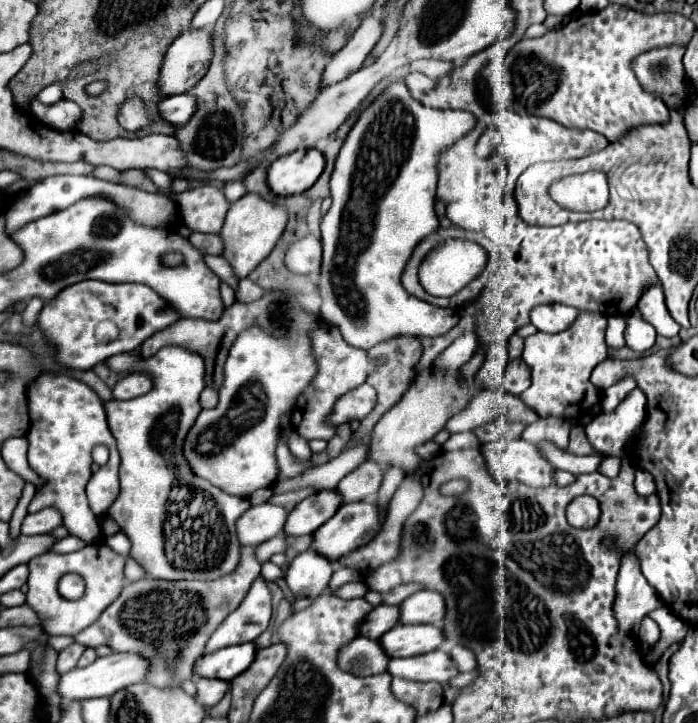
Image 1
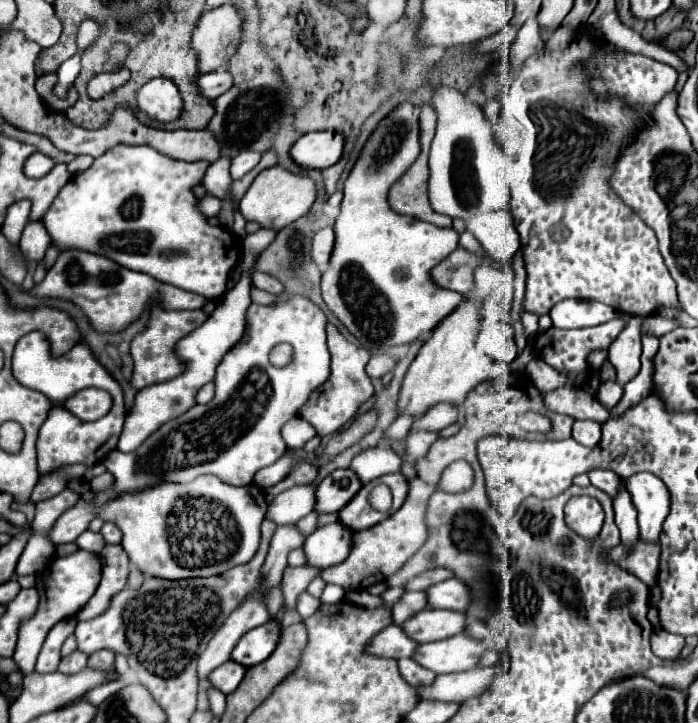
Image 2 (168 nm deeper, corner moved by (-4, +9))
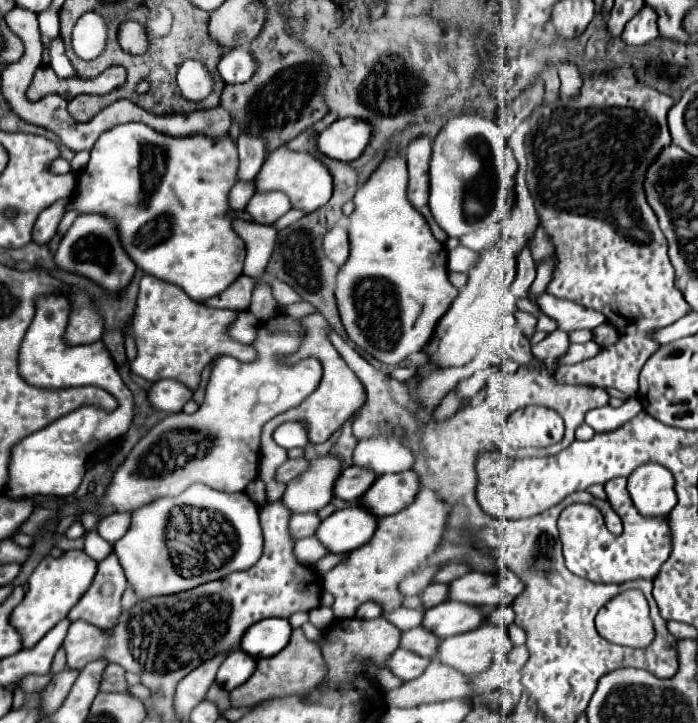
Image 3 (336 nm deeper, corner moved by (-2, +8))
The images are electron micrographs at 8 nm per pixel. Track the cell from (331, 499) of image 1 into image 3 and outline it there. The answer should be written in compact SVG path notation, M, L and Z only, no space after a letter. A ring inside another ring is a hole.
M349 466L341 472L335 484L335 496L347 502L361 502L363 494L369 490L375 478L377 474L373 470L367 470L361 466Z

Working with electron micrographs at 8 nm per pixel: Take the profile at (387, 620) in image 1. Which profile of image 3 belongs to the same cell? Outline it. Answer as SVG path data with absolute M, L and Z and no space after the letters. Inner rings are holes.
M431 584L421 594L421 600L423 600L425 610L431 608L431 606L437 606L441 602L445 602L447 598L449 598L449 586L447 584Z

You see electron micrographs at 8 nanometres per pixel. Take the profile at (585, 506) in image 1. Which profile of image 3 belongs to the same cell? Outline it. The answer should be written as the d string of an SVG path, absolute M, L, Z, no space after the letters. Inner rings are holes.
M571 504L559 516L559 536L563 542L563 558L567 568L591 582L627 582L637 580L635 576L653 576L659 572L661 564L669 558L671 536L669 536L669 516L641 516L637 508L631 508L629 520L625 520L625 530L621 536L611 534L605 528L601 512L593 504Z

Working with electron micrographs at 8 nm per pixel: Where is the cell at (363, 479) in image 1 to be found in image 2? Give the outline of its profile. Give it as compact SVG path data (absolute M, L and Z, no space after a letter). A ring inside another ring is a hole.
M379 445L379 447L373 447L373 449L361 451L351 461L351 467L349 469L365 485L365 483L369 483L373 479L379 479L383 475L399 473L399 469L401 469L401 457L395 455L395 451L391 451L389 447Z

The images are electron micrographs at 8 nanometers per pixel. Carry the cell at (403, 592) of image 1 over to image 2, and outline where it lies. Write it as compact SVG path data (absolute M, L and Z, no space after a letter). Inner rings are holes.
M429 569L417 577L413 577L407 585L405 585L405 591L425 591L429 585L437 583L437 581L445 581L453 577L453 573L449 569Z

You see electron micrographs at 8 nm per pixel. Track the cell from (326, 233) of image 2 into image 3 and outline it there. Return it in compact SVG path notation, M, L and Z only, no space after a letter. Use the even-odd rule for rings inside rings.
M337 226L333 230L329 230L323 238L323 248L325 248L325 256L331 258L337 264L345 264L345 260L349 258L349 240L347 240L347 230Z

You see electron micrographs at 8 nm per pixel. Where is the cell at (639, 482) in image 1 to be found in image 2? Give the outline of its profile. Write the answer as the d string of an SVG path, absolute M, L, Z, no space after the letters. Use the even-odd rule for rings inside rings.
M635 473L625 479L627 491L639 511L639 539L643 543L657 543L661 523L669 513L669 491L665 483L653 473Z

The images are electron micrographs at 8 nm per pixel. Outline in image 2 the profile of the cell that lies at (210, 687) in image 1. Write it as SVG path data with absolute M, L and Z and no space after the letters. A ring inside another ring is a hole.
M227 661L219 669L211 671L211 675L207 679L211 681L213 687L217 687L221 693L227 695L227 693L237 689L237 685L241 683L243 675L245 675L245 667L243 665L239 665L235 661Z

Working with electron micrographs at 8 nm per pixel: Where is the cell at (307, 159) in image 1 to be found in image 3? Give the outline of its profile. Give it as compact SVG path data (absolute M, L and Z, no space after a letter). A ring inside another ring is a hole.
M341 118L333 122L325 132L319 134L317 146L329 158L351 162L357 160L367 144L371 142L373 132L369 132L369 124L357 118Z

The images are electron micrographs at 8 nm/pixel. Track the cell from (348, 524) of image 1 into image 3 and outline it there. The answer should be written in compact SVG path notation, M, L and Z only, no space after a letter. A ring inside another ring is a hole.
M415 470L399 474L383 474L363 496L363 504L379 518L403 510L419 492L419 476Z

